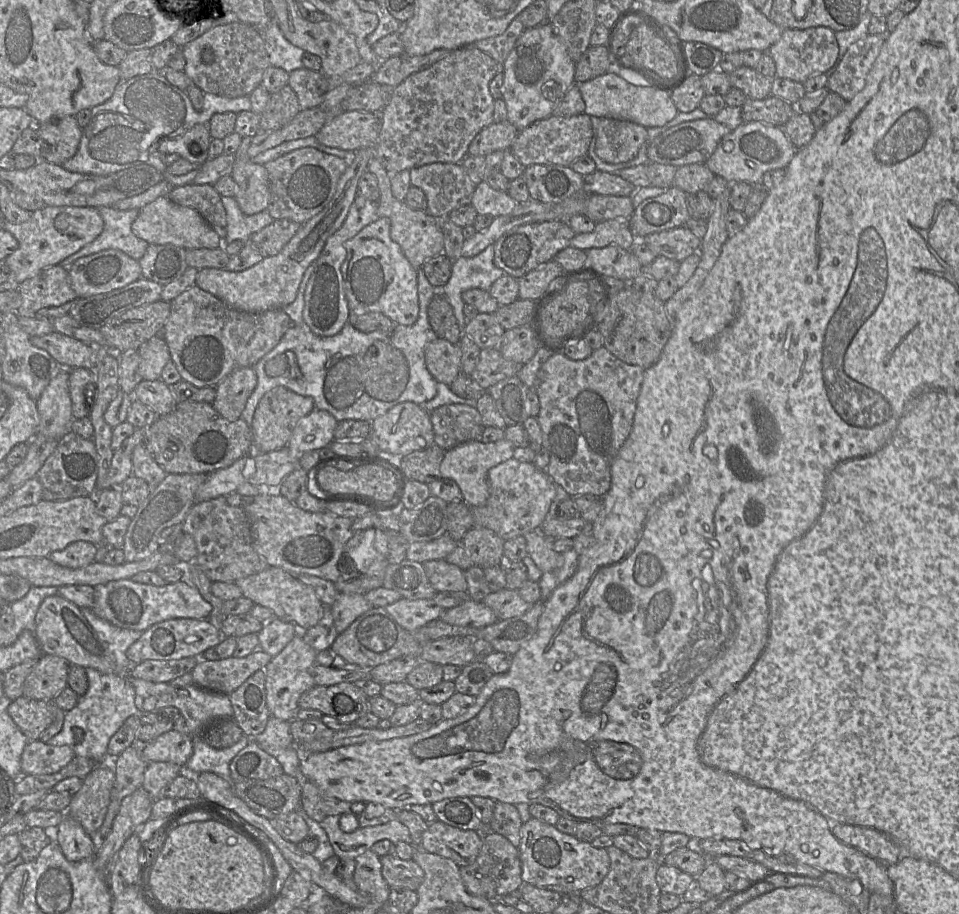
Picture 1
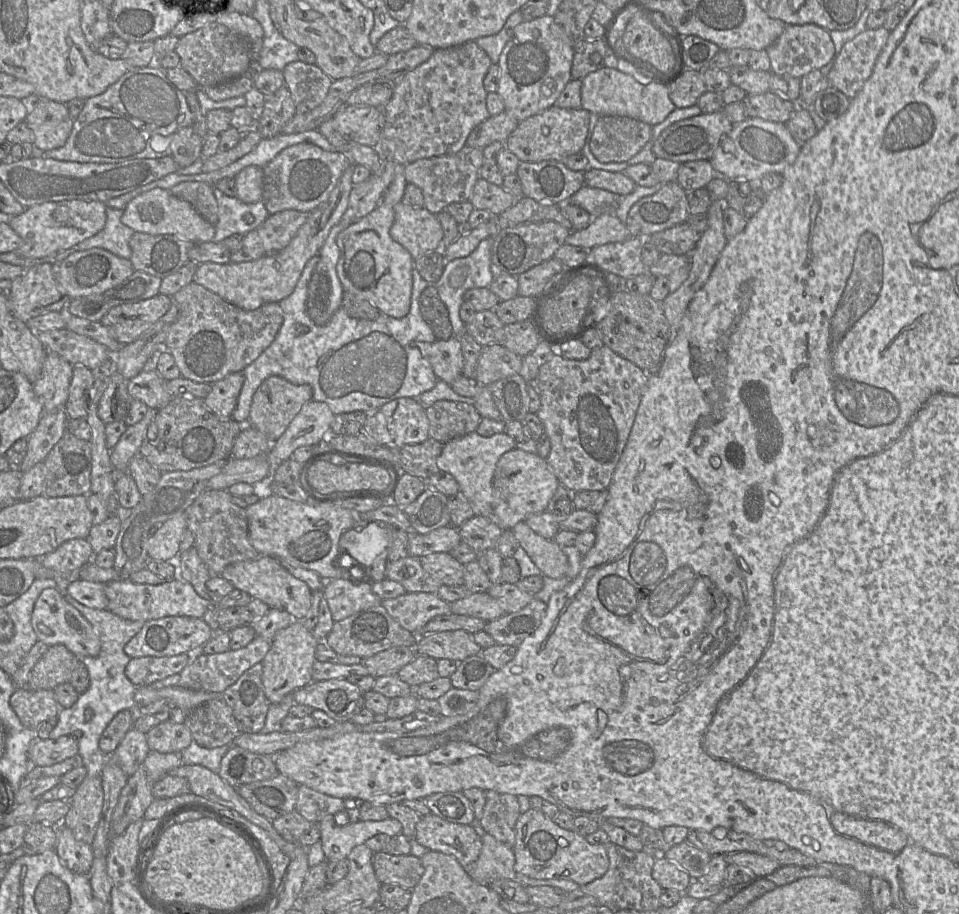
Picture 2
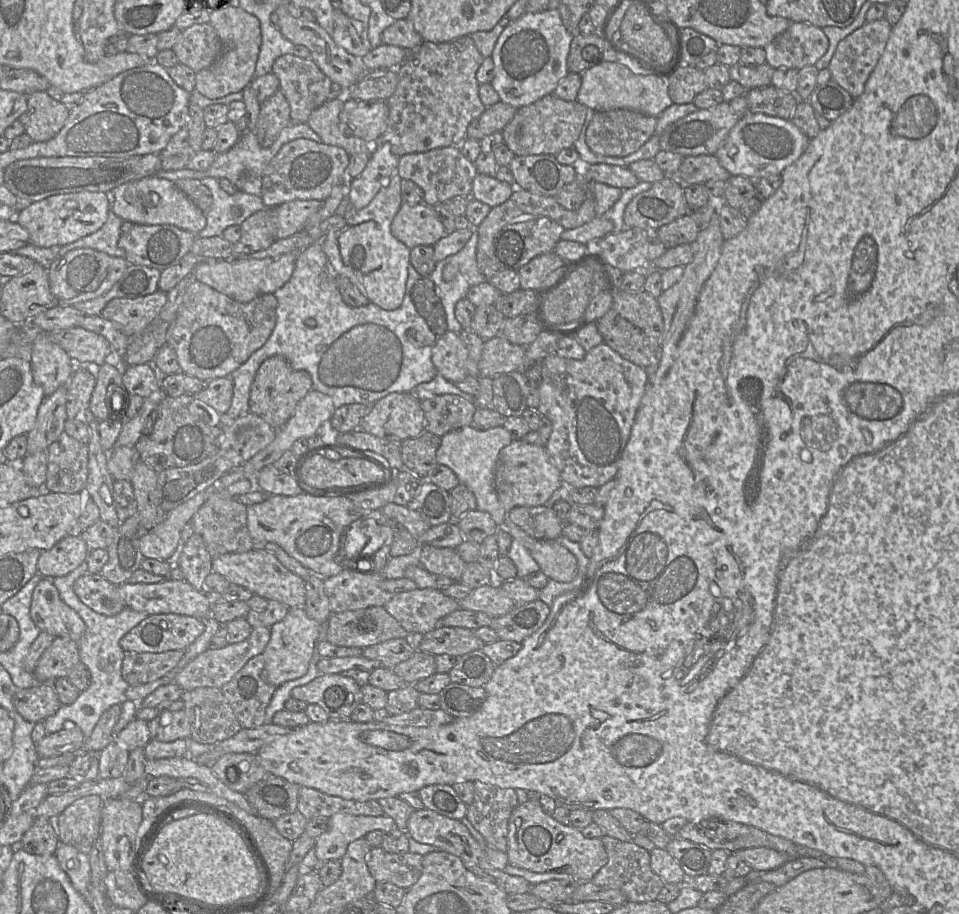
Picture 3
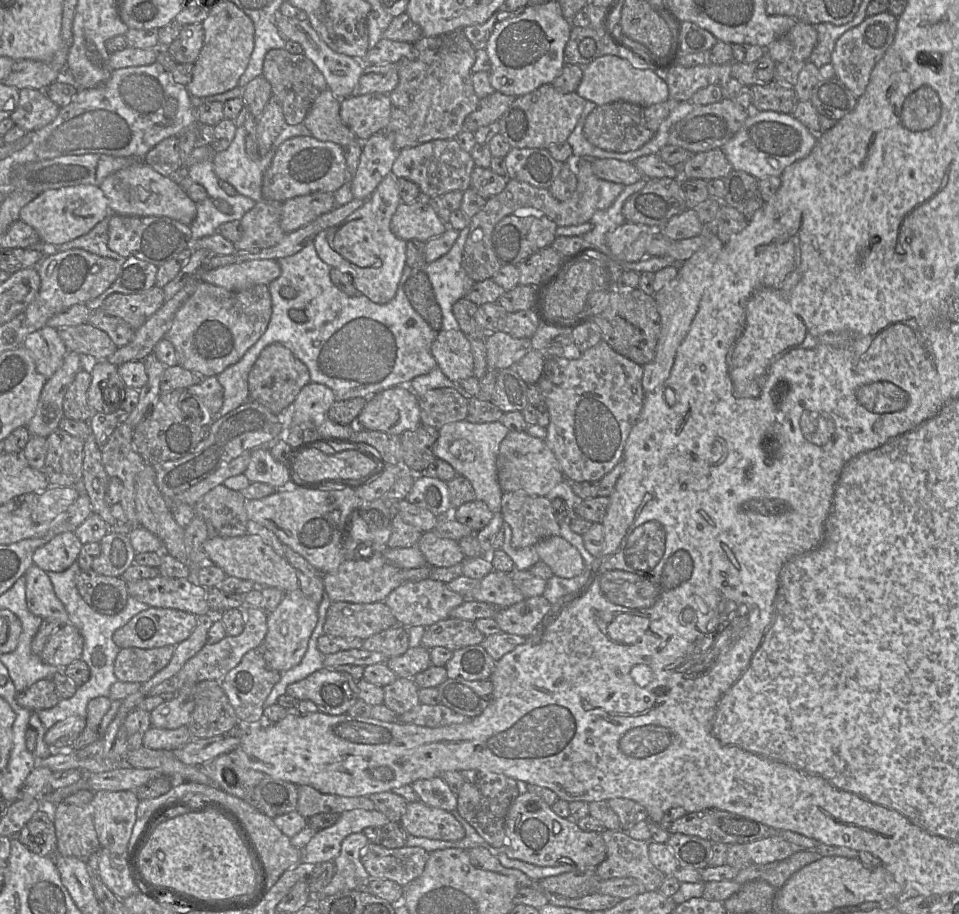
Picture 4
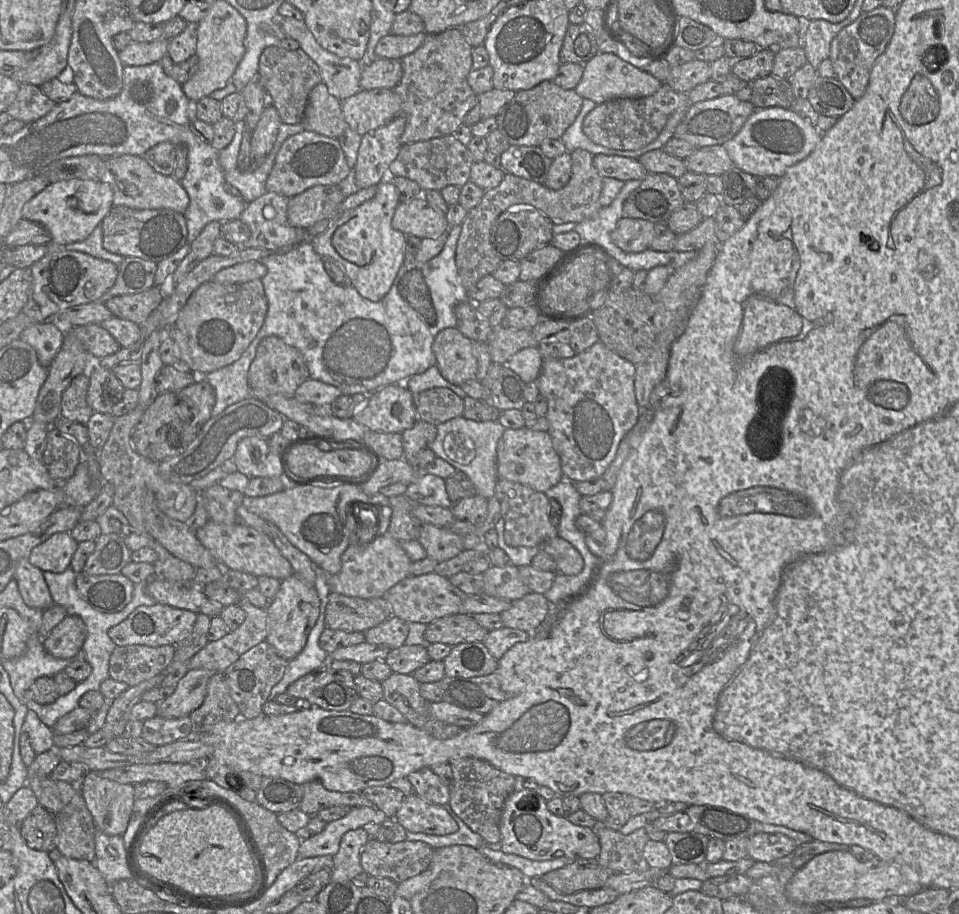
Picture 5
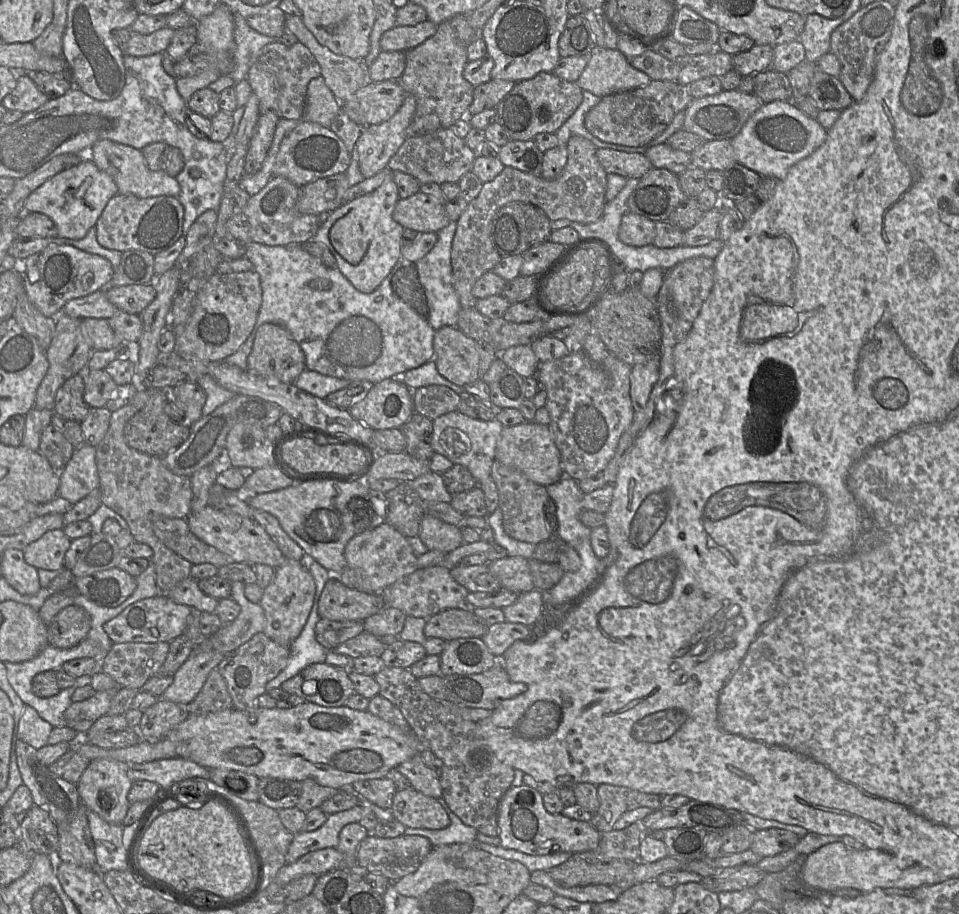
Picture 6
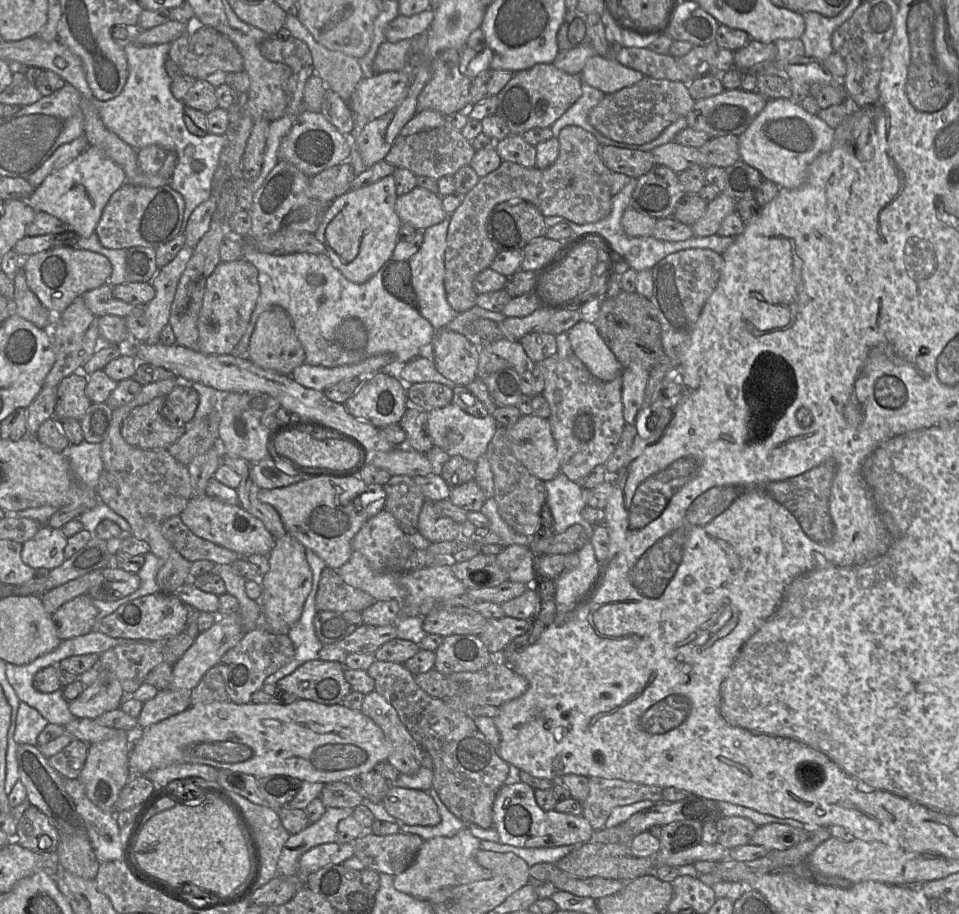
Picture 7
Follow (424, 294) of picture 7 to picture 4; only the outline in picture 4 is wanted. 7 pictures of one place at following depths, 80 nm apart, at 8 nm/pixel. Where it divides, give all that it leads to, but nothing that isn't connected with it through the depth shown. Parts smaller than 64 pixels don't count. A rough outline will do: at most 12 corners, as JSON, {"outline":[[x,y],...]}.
{"outline":[[468,226],[449,252],[424,267],[442,311],[459,329],[453,305],[476,283],[461,265]]}

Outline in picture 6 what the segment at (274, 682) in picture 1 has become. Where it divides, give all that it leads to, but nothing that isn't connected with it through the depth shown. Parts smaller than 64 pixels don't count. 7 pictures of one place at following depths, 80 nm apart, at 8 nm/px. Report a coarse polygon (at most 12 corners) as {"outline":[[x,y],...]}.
{"outline":[[286,559],[263,589],[264,634],[289,646],[310,614],[307,562]]}

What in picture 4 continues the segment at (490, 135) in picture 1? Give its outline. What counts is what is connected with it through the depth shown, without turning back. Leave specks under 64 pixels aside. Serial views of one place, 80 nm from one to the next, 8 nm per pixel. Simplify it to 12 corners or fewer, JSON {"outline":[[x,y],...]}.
{"outline":[[495,91],[480,99],[463,130],[498,122],[516,97]]}

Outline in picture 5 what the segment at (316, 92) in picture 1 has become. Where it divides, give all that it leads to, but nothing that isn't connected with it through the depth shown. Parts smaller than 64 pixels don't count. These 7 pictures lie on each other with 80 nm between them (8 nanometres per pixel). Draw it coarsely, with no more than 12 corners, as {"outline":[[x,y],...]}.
{"outline":[[269,46],[258,80],[282,123],[301,123],[318,65]]}

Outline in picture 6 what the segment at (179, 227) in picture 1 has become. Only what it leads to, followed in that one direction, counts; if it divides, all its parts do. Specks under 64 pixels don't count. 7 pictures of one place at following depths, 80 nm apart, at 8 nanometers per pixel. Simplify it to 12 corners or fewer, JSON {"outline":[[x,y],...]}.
{"outline":[[100,140],[86,152],[138,198],[177,197],[178,181],[152,171],[141,150]]}

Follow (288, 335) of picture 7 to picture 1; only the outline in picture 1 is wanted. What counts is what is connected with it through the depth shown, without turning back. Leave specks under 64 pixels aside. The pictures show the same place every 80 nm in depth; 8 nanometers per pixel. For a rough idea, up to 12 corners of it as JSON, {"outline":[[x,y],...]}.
{"outline":[[276,386],[250,425],[255,452],[287,446],[310,396]]}

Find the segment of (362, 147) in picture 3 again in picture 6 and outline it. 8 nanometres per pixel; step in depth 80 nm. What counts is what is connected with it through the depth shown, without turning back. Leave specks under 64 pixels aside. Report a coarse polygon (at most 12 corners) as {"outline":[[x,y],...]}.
{"outline":[[322,76],[309,82],[302,120],[329,128],[342,103]]}

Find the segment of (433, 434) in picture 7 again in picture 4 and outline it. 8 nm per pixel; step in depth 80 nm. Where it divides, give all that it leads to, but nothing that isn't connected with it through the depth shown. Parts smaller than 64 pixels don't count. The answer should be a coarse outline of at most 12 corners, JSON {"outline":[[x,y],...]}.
{"outline":[[462,420],[438,431],[434,455],[466,477],[493,513],[497,456],[509,430]]}

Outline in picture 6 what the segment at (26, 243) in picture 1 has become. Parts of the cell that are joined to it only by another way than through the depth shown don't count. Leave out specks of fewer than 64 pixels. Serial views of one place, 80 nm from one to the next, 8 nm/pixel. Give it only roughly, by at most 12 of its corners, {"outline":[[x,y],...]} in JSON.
{"outline":[[86,156],[26,198],[62,239],[84,238],[113,179]]}

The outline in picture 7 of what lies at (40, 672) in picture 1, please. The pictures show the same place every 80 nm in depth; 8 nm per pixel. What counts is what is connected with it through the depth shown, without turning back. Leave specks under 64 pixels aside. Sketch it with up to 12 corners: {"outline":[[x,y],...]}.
{"outline":[[86,593],[53,615],[61,641],[93,631],[97,608]]}

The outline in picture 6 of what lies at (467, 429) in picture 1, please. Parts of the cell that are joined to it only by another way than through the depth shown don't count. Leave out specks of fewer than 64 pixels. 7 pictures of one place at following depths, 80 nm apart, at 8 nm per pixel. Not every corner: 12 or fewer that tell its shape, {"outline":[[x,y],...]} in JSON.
{"outline":[[447,386],[413,390],[415,412],[431,420],[456,411]]}

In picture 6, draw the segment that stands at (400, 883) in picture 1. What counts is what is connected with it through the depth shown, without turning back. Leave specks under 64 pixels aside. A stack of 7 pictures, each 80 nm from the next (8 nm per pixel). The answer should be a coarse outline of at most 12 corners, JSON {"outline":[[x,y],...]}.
{"outline":[[369,833],[356,863],[391,883],[415,872],[431,851],[418,835]]}

